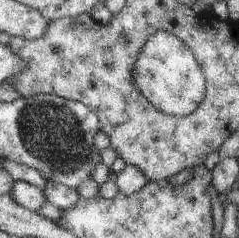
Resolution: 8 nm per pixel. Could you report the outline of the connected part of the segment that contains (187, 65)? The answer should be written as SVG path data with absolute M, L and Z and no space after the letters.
M158 30L146 41L137 60L136 73L146 98L166 115L188 116L206 96L206 78L192 50L184 40L164 30Z

